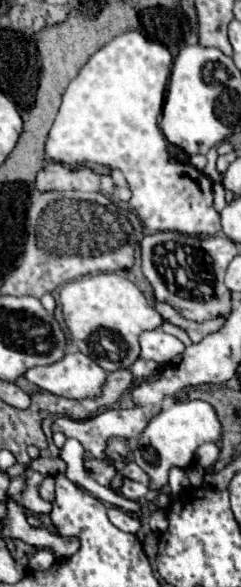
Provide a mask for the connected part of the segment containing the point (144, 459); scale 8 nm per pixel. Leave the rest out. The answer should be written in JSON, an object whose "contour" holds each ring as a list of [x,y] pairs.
{"contour":[[[204,400],[174,402],[168,410],[160,412],[150,420],[146,430],[140,434],[136,448],[132,452],[134,462],[150,476],[150,490],[162,490],[168,484],[170,468],[178,466],[182,470],[196,462],[196,450],[204,442],[216,442],[220,438],[220,420],[214,408]]]}

